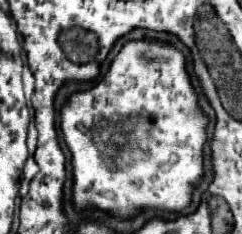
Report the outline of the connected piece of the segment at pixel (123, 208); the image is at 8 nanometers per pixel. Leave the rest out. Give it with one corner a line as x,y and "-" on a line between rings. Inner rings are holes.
127,42
113,58
107,76
91,90
77,92
61,110
61,130
73,154
75,208
95,206
117,218
131,218
137,208
163,208
169,212
187,208
191,202
191,188
203,176
205,128
207,118
197,106
197,94
185,70
183,54
161,42
-
101,122
108,125
99,127

